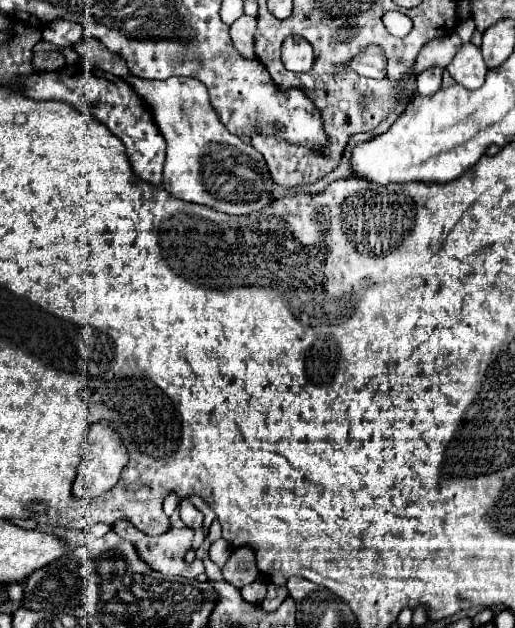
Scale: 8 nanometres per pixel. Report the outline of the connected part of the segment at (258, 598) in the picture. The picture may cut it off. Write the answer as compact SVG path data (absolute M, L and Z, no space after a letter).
M255 581L251 585L245 585L245 599L249 603L257 603L259 605L263 601L263 597L265 597L265 591L267 591L267 587L263 583Z

